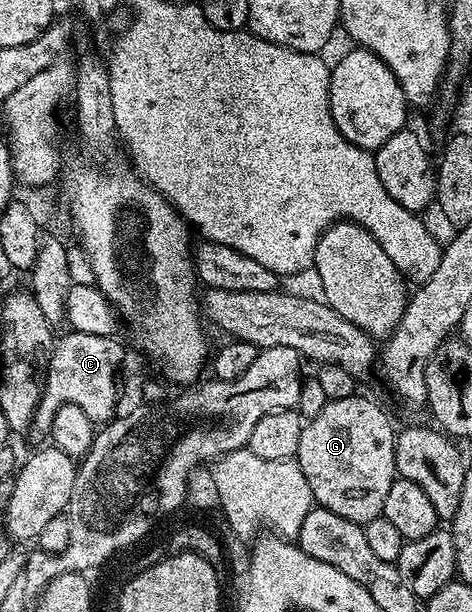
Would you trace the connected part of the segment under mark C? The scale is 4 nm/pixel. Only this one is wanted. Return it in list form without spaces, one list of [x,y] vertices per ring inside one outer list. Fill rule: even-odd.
[[[66,331],[54,342],[50,362],[42,382],[42,392],[38,398],[36,415],[30,424],[29,440],[49,438],[52,419],[56,411],[64,405],[75,405],[95,423],[106,423],[119,412],[118,372],[122,369],[122,345],[117,336],[84,335]]]

